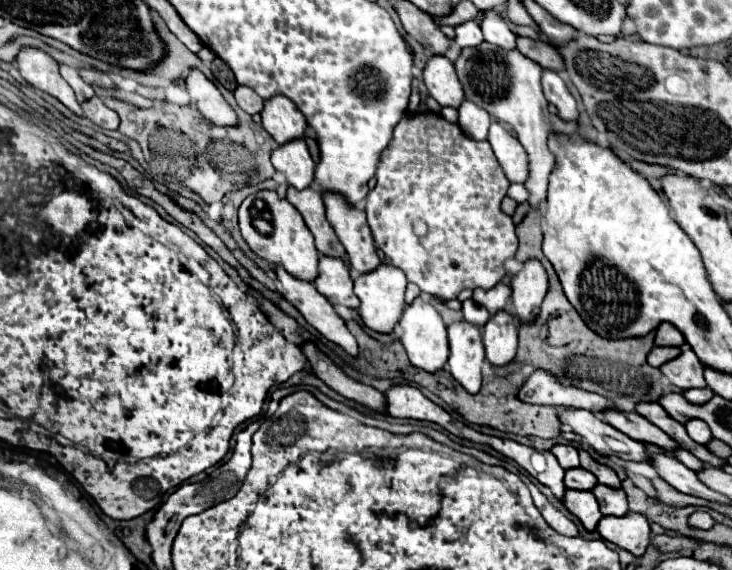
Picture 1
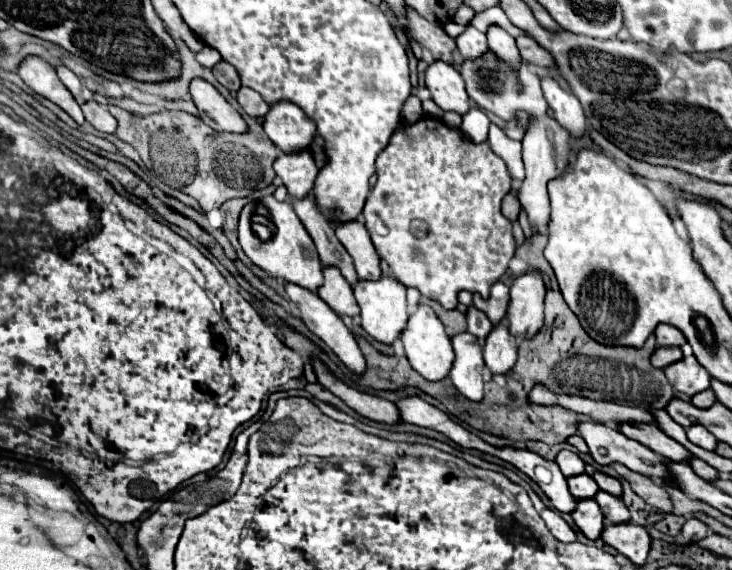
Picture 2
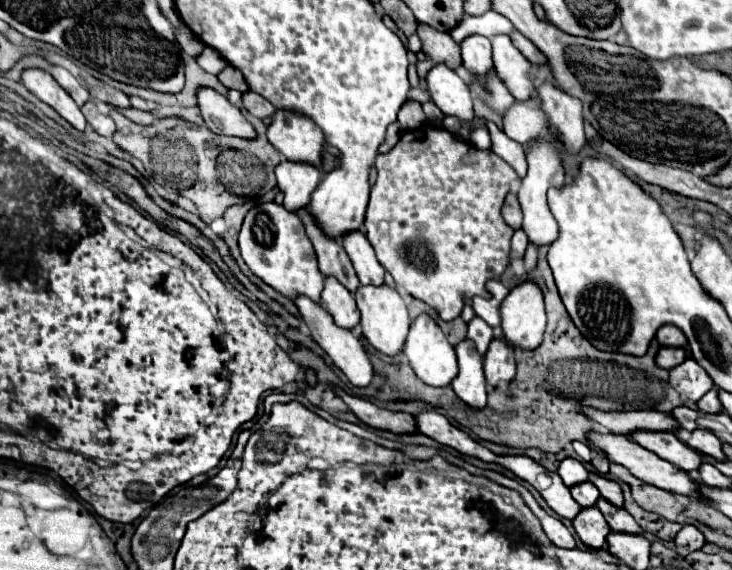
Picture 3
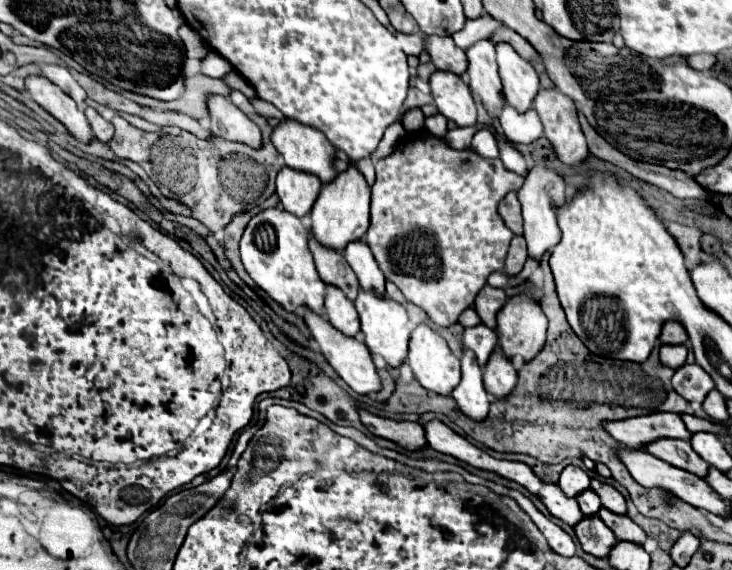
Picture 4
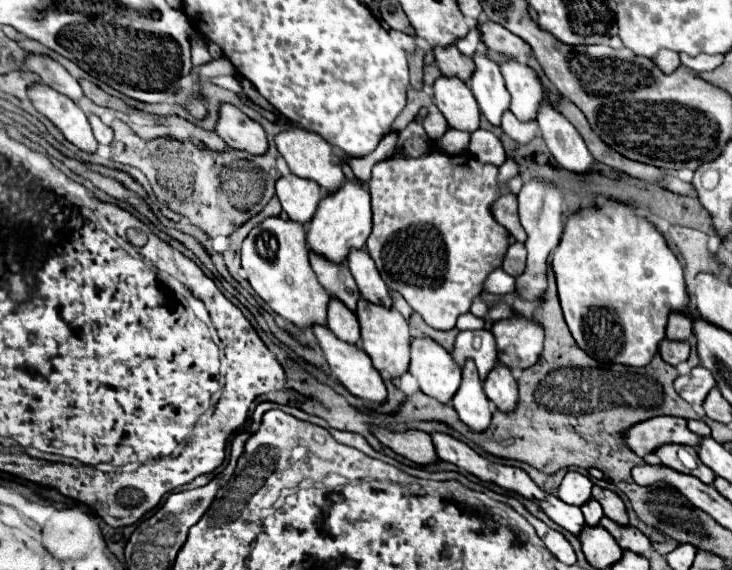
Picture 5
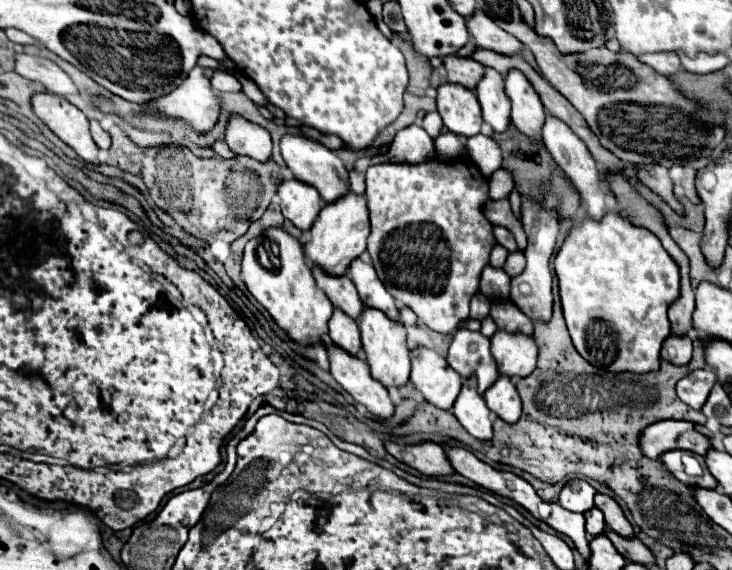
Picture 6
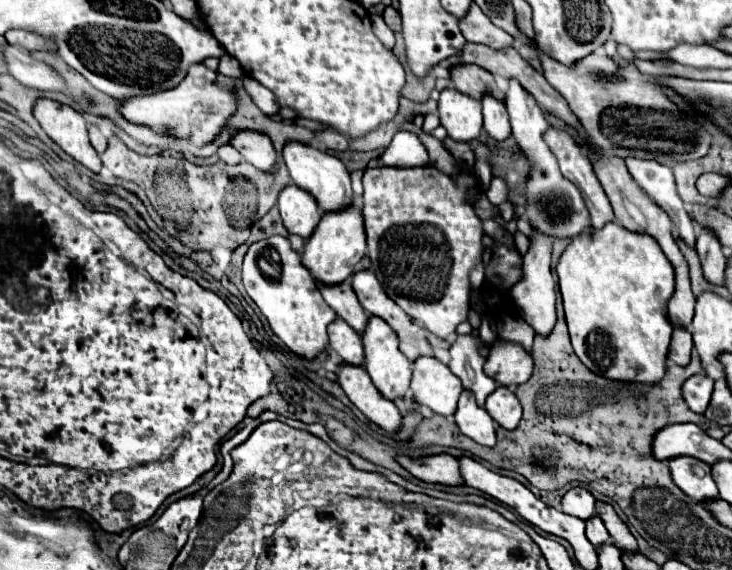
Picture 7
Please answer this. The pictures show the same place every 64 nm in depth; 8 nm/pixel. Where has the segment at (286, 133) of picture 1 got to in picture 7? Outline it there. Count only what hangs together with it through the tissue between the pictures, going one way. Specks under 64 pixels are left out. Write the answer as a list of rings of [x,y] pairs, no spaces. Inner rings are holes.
[[[288,142],[284,146],[282,156],[288,166],[292,182],[298,188],[310,192],[322,212],[336,212],[336,210],[344,210],[344,206],[352,206],[354,196],[352,196],[352,188],[350,188],[350,174],[338,158],[334,158],[326,152],[320,152],[316,148],[310,148],[306,144],[300,144],[300,142]]]

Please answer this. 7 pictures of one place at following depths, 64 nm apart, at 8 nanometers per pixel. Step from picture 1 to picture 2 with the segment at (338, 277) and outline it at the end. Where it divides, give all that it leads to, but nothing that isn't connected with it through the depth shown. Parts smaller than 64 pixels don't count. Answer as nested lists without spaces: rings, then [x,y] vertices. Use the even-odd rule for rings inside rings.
[[[324,268],[324,284],[318,290],[318,296],[342,318],[342,316],[358,316],[360,308],[352,294],[352,286],[340,276],[336,268]]]

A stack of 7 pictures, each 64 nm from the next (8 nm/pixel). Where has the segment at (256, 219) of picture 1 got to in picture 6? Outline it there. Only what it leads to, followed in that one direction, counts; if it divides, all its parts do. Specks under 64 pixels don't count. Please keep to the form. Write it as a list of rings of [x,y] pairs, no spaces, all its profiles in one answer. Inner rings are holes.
[[[268,228],[258,238],[250,240],[244,250],[242,258],[242,280],[248,288],[248,292],[262,304],[262,308],[272,316],[272,320],[278,324],[278,328],[296,344],[310,346],[314,342],[328,340],[328,320],[332,316],[334,306],[330,300],[316,288],[314,276],[310,266],[306,264],[306,256],[302,250],[302,244],[292,238],[284,228]],[[264,246],[278,246],[280,256],[280,268],[278,270],[266,270],[260,264],[260,250]]]

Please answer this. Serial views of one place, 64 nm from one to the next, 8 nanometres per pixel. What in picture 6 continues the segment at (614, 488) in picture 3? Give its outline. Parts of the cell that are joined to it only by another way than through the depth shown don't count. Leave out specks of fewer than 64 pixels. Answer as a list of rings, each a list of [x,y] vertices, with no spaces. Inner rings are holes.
[[[596,494],[596,500],[594,500],[594,502],[596,502],[596,508],[602,510],[606,524],[608,524],[618,536],[624,536],[624,538],[634,536],[634,530],[632,530],[630,522],[624,518],[622,508],[620,508],[610,496],[606,496],[606,494]]]

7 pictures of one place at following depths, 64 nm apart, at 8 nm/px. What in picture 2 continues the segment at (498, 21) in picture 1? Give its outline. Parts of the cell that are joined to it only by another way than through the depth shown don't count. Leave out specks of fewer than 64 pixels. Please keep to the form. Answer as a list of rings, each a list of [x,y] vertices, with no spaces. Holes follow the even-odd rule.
[[[492,26],[492,28],[488,30],[488,44],[490,44],[490,50],[494,52],[494,56],[496,56],[502,64],[508,64],[508,68],[512,68],[512,70],[520,68],[522,56],[520,56],[520,52],[518,52],[518,48],[516,48],[514,38],[512,38],[508,32],[504,32],[504,30],[498,28],[498,26]]]

